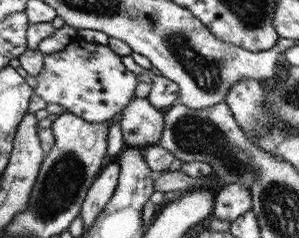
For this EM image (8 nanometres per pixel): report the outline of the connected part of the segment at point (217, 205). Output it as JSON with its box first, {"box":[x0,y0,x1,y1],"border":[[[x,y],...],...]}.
{"box":[211,183,251,222],"border":[[[231,183],[228,187],[218,188],[211,214],[214,219],[231,222],[251,208],[251,196],[247,188],[241,183]]]}

